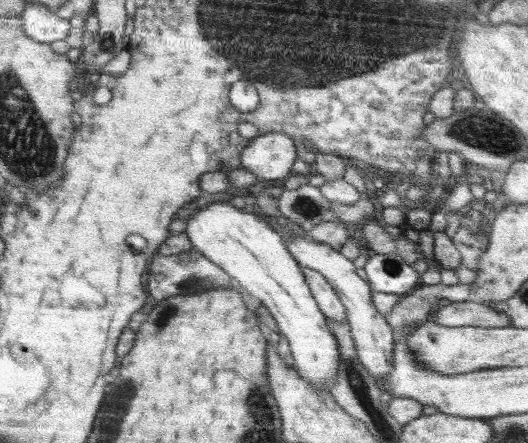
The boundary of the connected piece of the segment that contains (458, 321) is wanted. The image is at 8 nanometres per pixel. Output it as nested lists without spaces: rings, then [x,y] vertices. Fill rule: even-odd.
[[[473,300],[452,302],[441,308],[435,317],[435,324],[445,327],[477,327],[477,328],[505,328],[512,327],[511,319],[505,313],[484,307]]]

